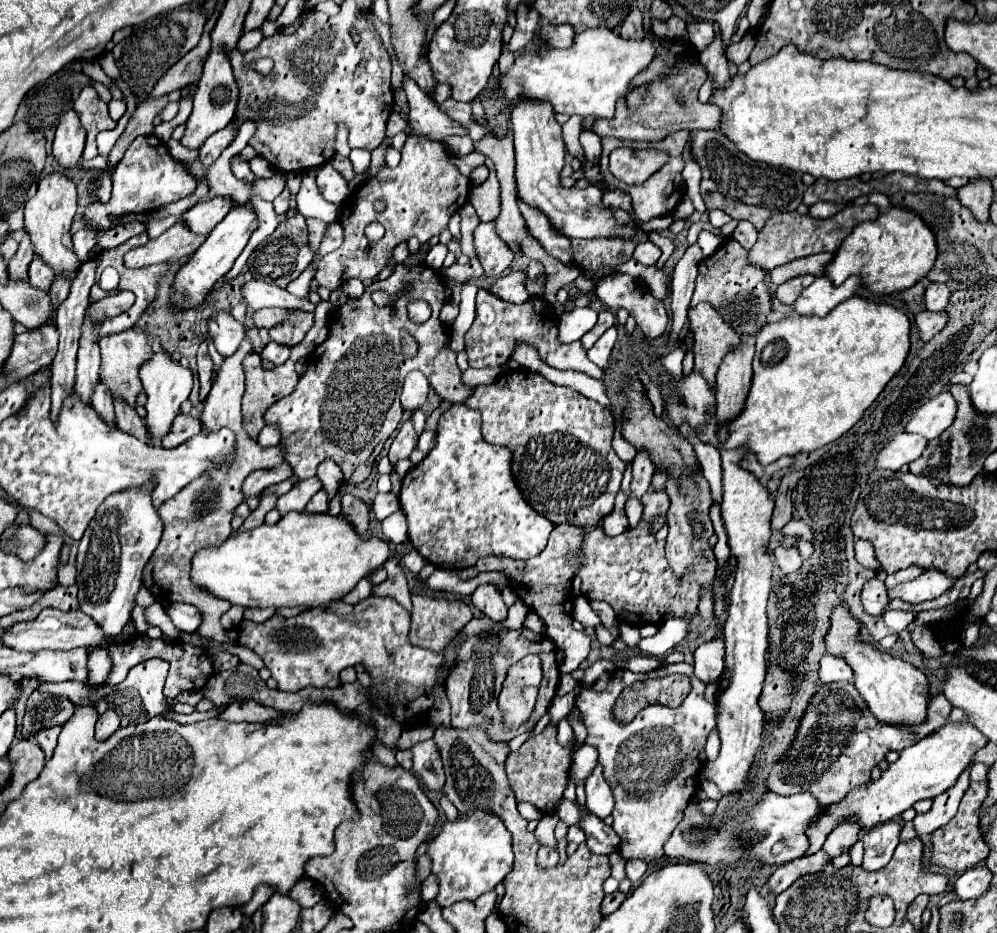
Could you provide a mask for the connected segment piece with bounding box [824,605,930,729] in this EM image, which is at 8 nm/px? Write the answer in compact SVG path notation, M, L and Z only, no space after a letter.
M836 605L832 609L830 617L830 629L824 637L826 651L834 657L842 657L854 671L854 685L858 693L868 703L870 711L886 723L892 723L896 727L908 727L916 729L926 719L926 707L928 707L928 679L926 675L916 669L914 665L892 657L886 651L880 651L860 637L860 621L852 617L850 609L846 605Z

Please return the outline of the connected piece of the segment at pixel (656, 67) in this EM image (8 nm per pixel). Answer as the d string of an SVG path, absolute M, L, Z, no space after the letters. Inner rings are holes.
M654 39L654 45L656 59L632 81L632 89L646 85L642 105L630 111L626 101L618 103L616 115L612 119L594 119L590 131L600 137L608 135L622 141L658 141L680 129L718 129L722 115L720 109L716 105L704 105L698 101L698 91L706 81L706 71L698 61L698 51L692 47L692 43L688 43L688 39ZM678 95L684 95L684 105L676 101Z

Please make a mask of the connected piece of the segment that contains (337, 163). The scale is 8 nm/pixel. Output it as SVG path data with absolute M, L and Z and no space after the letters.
M335 154L330 163L336 167L336 171L338 171L344 177L344 179L348 179L348 181L353 179L353 167L348 157L342 157L339 154Z

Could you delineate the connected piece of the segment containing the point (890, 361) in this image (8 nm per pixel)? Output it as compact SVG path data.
M852 297L838 307L834 307L824 319L790 315L776 323L766 323L756 333L756 353L754 353L754 377L752 387L746 397L742 415L728 423L728 437L722 441L718 437L720 421L716 419L716 389L708 385L706 379L692 371L676 379L668 371L658 373L658 381L664 397L664 411L676 425L676 429L686 421L694 435L716 449L738 449L744 447L754 453L762 465L770 465L784 455L798 455L802 451L816 451L840 435L844 435L862 417L874 399L882 393L884 385L900 371L904 359L910 351L910 321L908 317L882 301L868 301L862 297Z

